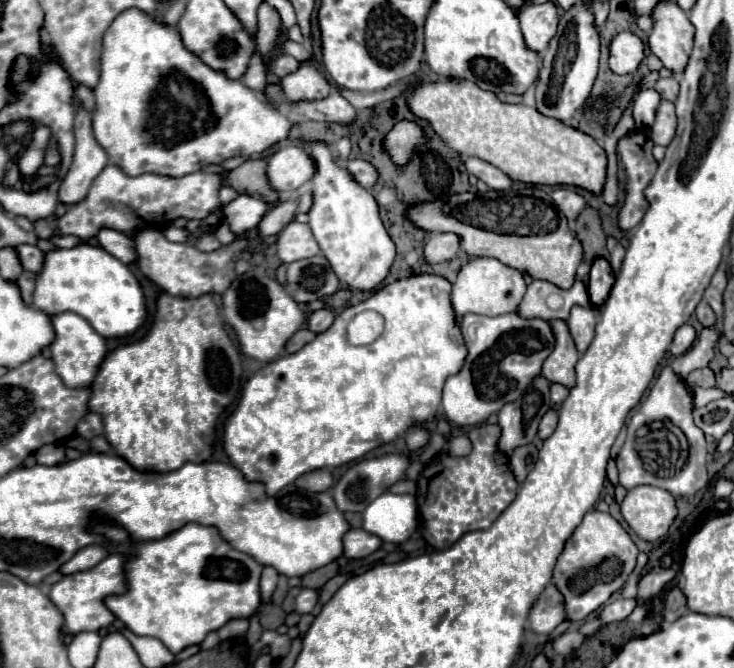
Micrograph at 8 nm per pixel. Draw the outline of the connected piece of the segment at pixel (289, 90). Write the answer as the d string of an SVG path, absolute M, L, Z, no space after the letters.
M301 61L299 69L281 79L281 87L289 101L299 99L323 99L329 95L331 85L323 73L309 61Z

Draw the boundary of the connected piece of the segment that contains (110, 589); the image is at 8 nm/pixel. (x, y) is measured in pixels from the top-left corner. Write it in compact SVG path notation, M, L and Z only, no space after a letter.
M113 553L107 559L103 559L99 565L93 569L65 575L59 583L55 583L49 591L49 599L57 605L57 609L63 613L63 633L67 635L77 635L83 631L99 631L101 627L107 627L113 623L113 613L103 605L103 599L107 595L117 595L125 591L125 581L123 581L123 563L125 555Z

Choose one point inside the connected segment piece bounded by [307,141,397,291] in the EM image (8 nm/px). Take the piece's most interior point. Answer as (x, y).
(344, 218)

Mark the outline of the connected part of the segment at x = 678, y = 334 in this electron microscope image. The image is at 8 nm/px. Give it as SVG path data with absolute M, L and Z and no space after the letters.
M681 325L677 331L675 331L675 335L673 335L673 341L671 341L671 347L669 347L669 351L671 351L671 355L683 355L691 345L693 345L693 341L695 341L695 329L691 327L691 325Z

